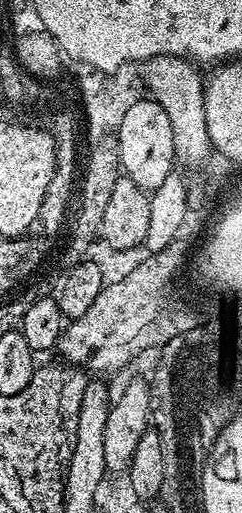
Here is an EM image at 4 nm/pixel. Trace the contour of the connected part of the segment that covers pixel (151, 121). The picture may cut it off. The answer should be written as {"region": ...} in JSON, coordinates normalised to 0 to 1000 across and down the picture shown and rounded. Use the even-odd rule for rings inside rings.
{"region":[[[574,189],[496,238],[492,314],[517,347],[562,353],[562,361],[612,376],[636,374],[723,331],[707,238],[628,191]]]}

